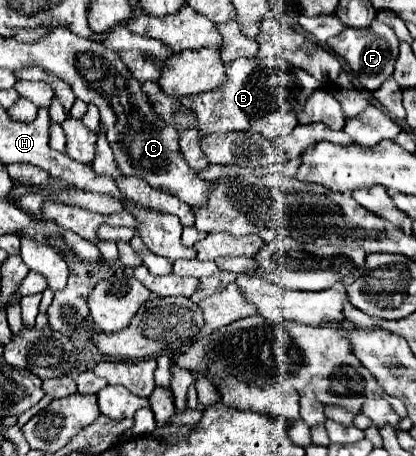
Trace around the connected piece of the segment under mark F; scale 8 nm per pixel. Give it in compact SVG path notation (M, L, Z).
M344 28L338 36L328 40L328 48L334 50L338 56L342 56L350 68L356 74L356 82L366 88L366 90L376 90L380 88L380 84L392 76L394 72L394 64L398 58L398 38L396 34L390 30L390 38L382 38L378 34L374 34L370 28Z

